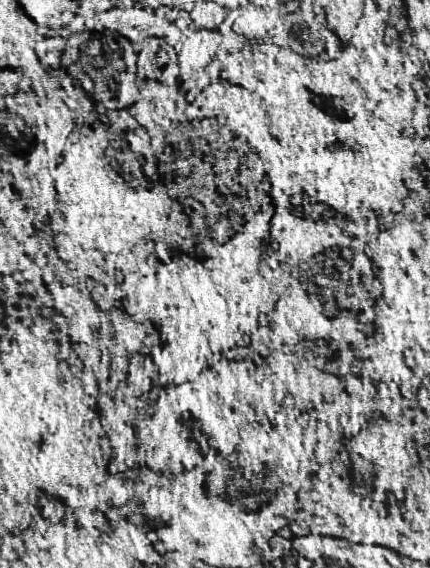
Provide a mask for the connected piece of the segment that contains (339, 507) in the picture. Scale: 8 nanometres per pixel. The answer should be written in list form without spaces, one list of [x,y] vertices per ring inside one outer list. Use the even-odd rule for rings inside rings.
[[[381,417],[371,419],[333,461],[321,465],[319,471],[311,475],[311,489],[299,495],[301,503],[299,517],[307,521],[313,533],[317,535],[343,537],[355,543],[399,549],[399,529],[393,517],[399,515],[399,505],[403,505],[403,473],[411,463],[411,453],[413,453],[413,425],[401,427]]]

